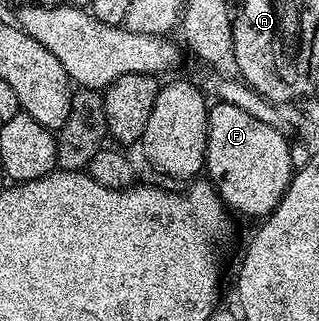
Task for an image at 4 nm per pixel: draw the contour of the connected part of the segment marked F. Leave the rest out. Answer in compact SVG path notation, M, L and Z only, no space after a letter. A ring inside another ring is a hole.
M217 101L209 107L204 174L230 212L238 211L239 214L246 215L249 219L261 221L279 205L279 201L285 195L285 190L289 187L289 182L293 180L295 170L293 147L285 140L283 132L281 127L264 124L263 121L251 117L236 105Z

